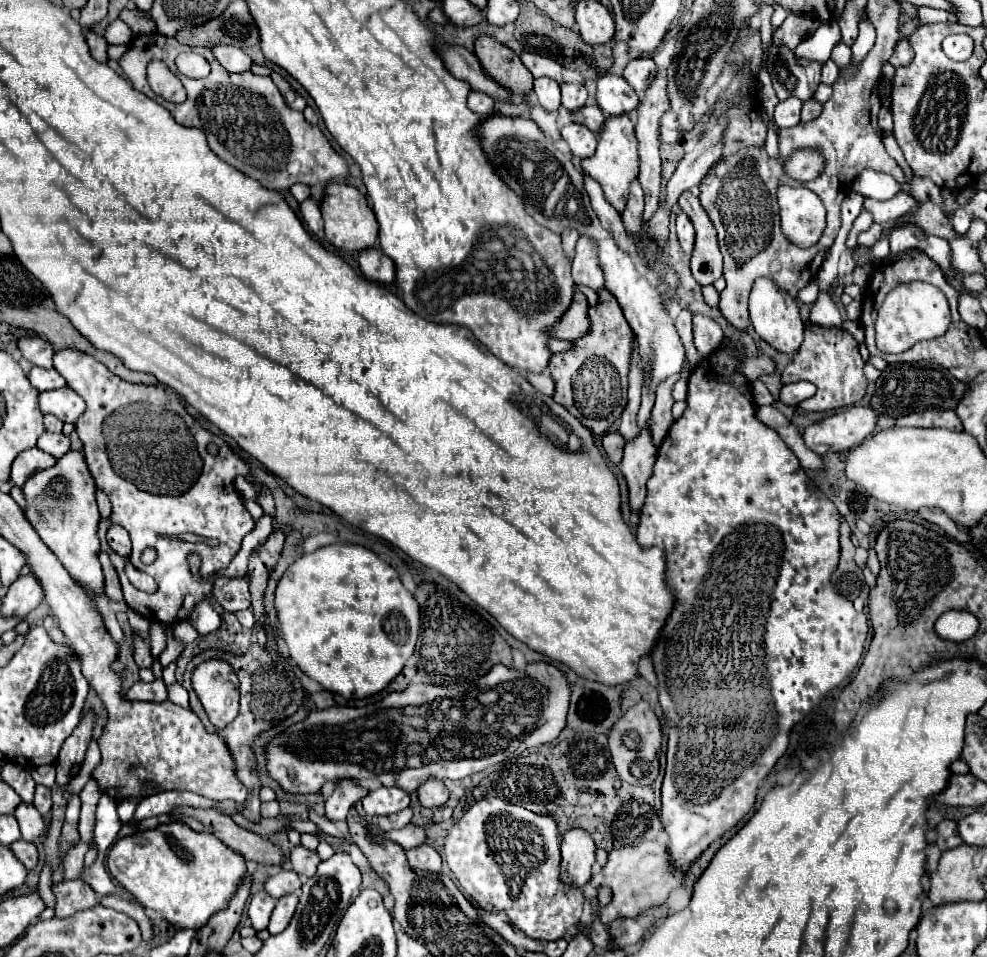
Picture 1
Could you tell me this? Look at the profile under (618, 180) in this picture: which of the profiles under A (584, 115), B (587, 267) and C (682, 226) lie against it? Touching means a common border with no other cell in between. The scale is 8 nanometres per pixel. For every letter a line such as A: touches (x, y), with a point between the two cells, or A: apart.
A: touches (603, 125)
B: apart
C: apart

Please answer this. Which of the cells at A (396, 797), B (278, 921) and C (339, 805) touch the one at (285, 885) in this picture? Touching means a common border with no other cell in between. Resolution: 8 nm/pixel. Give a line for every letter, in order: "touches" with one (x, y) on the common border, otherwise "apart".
A: apart
B: touches (287, 894)
C: apart

